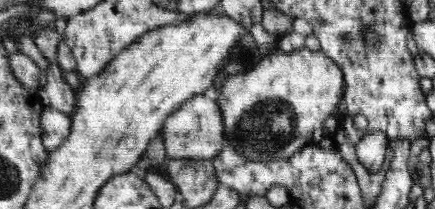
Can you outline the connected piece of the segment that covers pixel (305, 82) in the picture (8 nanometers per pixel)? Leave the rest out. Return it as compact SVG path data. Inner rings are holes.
M307 48L281 53L278 50L263 58L252 70L244 74L230 75L221 82L222 90L213 95L218 98L222 112L222 125L225 127L225 142L241 151L254 162L271 162L276 159L290 158L303 146L313 143L312 134L322 127L328 116L336 115L338 104L344 98L345 82L342 68L320 51Z

